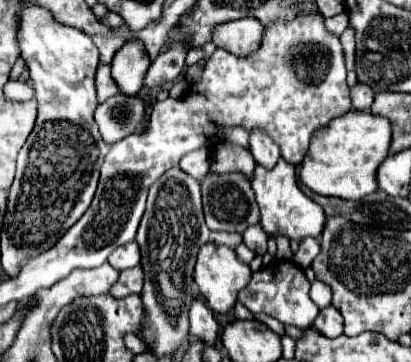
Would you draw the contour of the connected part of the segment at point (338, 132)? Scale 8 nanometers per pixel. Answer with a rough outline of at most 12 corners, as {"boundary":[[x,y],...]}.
{"boundary":[[350,110],[310,140],[302,184],[362,200],[376,192],[390,120]]}

